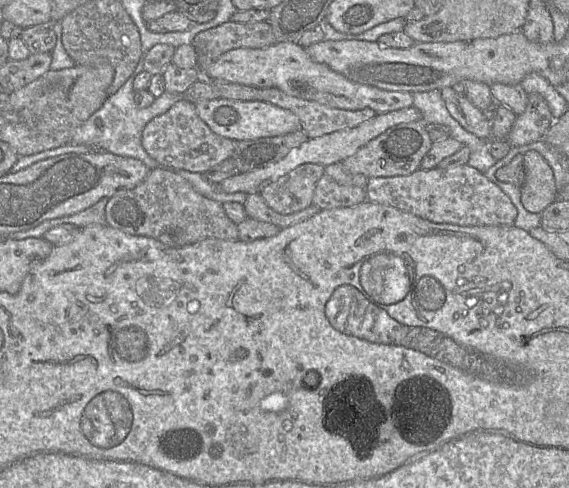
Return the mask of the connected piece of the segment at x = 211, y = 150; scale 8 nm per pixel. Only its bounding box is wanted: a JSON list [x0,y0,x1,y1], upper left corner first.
[141,99,235,173]

